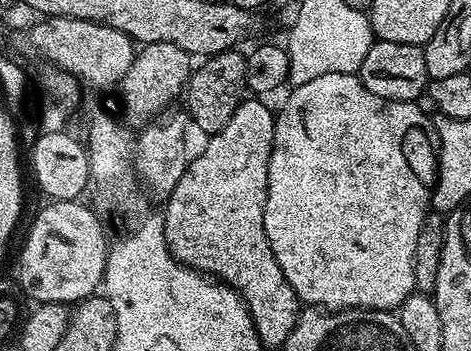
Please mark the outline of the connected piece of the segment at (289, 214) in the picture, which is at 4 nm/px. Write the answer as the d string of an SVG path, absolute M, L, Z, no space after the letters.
M326 72L326 76L318 76L301 86L292 86L290 92L292 95L285 100L284 107L276 114L274 144L268 165L264 227L270 252L274 252L274 260L278 260L278 268L282 268L282 276L290 280L290 288L294 288L301 303L309 307L323 308L329 312L333 310L395 311L416 290L414 248L418 244L418 232L422 232L424 218L430 213L432 200L430 187L433 185L438 165L438 154L433 146L434 138L430 133L430 118L428 122L423 108L416 102L399 102L374 96L374 92L367 90L356 74Z

